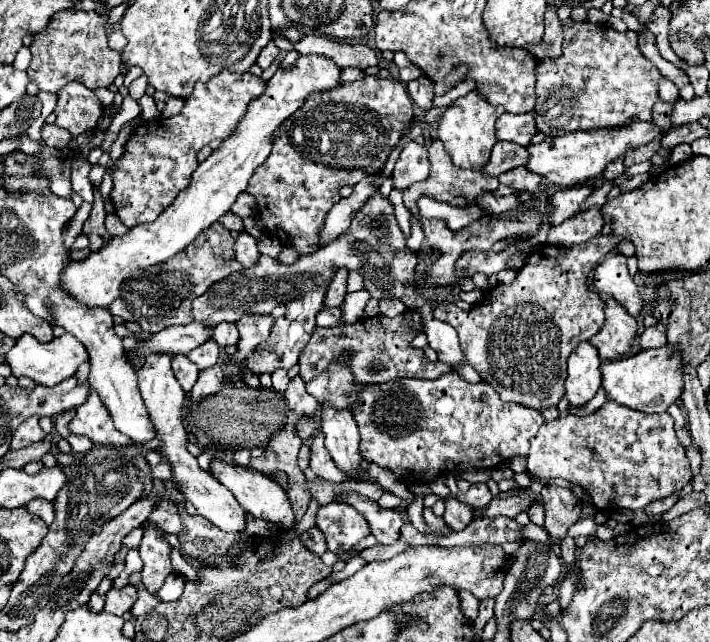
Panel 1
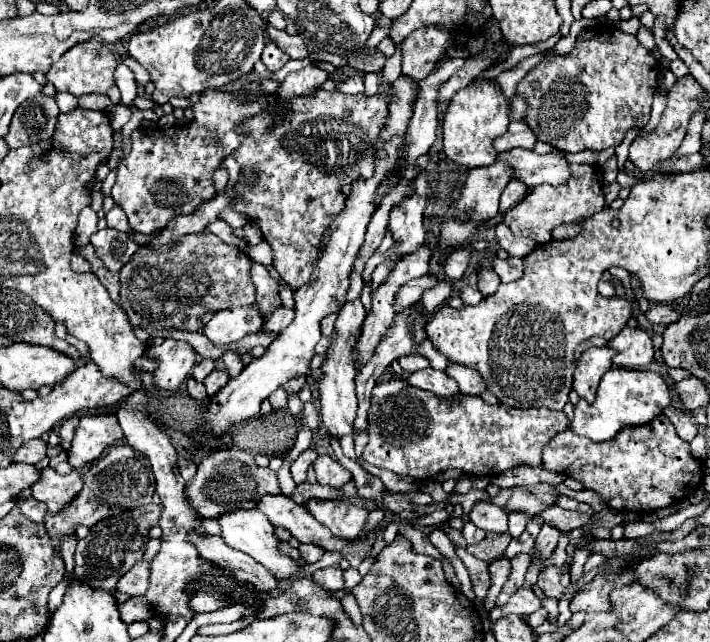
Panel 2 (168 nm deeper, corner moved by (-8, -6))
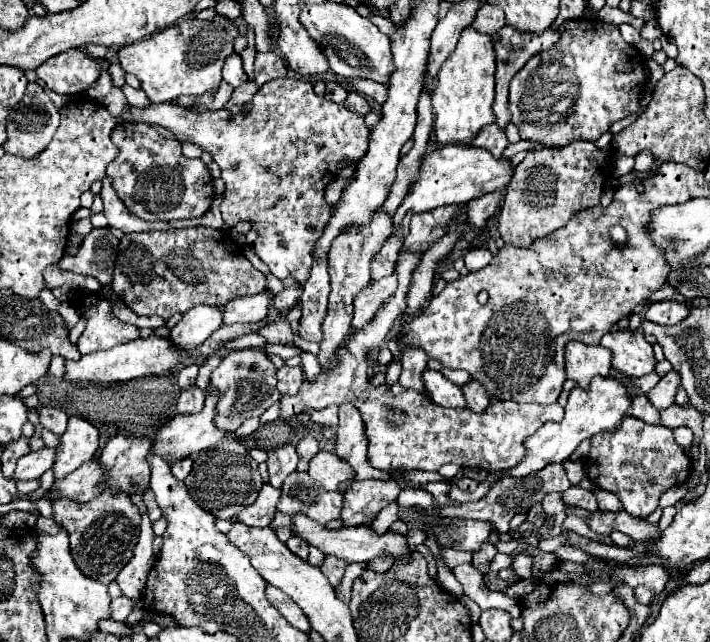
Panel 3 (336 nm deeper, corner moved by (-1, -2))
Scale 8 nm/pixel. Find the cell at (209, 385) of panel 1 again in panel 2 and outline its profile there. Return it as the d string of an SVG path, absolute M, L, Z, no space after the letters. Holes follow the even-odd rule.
M212 370L212 374L208 374L208 378L204 378L204 386L206 386L208 396L212 398L228 380L230 380L230 376L224 370Z

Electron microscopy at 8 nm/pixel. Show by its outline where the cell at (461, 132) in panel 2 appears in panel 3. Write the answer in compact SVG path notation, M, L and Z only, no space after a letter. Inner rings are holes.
M467 28L461 32L455 52L447 58L445 66L441 66L437 86L433 88L431 94L435 110L433 130L437 142L439 144L471 142L483 126L495 122L493 98L495 98L495 54L491 36Z

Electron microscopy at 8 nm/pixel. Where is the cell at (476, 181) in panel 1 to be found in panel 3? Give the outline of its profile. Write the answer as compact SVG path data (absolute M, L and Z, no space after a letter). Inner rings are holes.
M391 274L387 278L381 278L377 282L371 282L361 294L357 294L357 302L355 306L355 314L353 314L353 328L365 328L375 314L379 312L379 308L393 298L397 290L397 274Z

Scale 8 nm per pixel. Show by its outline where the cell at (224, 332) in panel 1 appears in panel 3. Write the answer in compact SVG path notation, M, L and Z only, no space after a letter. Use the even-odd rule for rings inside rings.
M263 350L229 352L211 374L211 384L209 384L209 390L219 388L223 392L217 406L217 426L225 430L237 430L243 424L243 420L251 416L261 416L271 404L275 404L281 398L277 390L275 372L277 368Z

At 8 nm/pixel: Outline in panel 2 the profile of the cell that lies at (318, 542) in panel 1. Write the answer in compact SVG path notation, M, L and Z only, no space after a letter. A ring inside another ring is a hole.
M300 544L298 552L300 552L300 558L304 558L304 562L308 562L308 564L318 562L324 554L324 550L320 550L320 546L312 546L312 544Z

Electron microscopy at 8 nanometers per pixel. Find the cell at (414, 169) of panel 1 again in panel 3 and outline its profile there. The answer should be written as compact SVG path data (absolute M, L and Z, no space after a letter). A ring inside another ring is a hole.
M403 224L397 228L395 234L391 234L383 248L373 256L371 260L371 278L379 280L383 276L389 276L395 272L395 262L399 258L399 250L401 250L401 242L403 242L405 234L403 234Z

